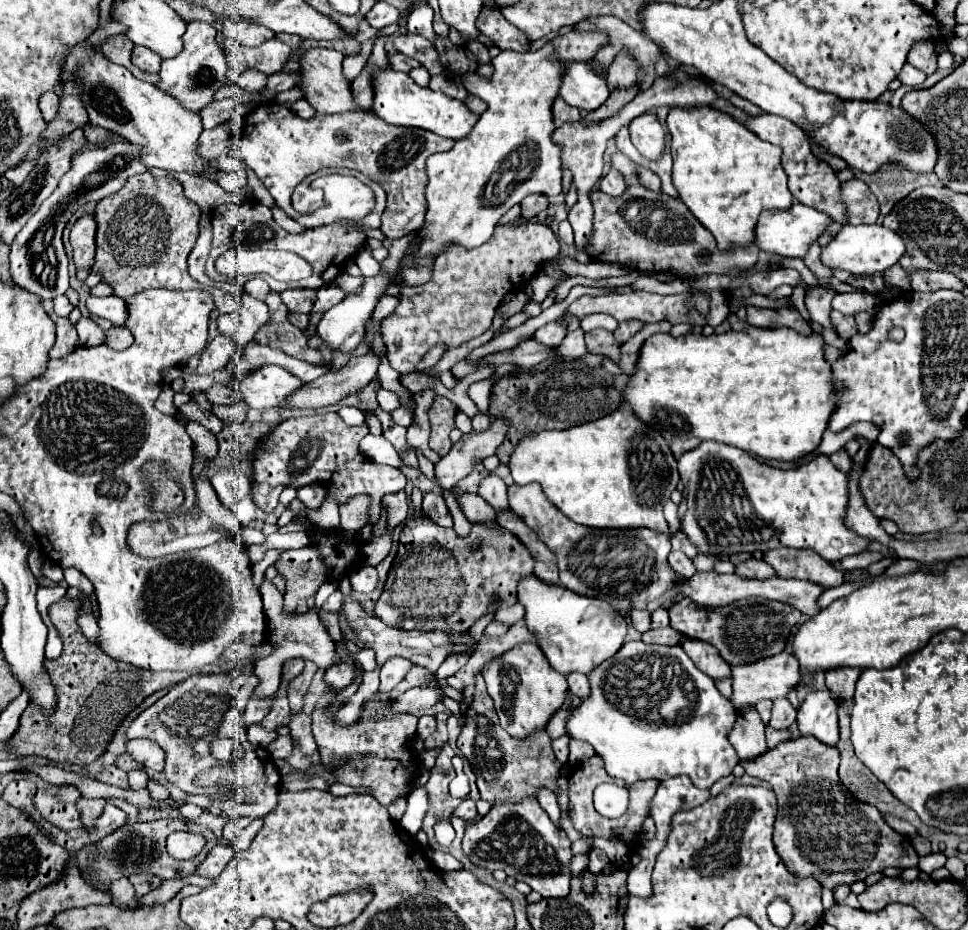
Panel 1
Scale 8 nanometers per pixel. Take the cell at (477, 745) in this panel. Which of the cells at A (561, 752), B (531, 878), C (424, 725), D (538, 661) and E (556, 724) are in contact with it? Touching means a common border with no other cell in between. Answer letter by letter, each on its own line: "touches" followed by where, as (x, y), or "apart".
A: touches (554, 754)
B: touches (514, 802)
C: apart
D: touches (498, 716)
E: touches (549, 734)

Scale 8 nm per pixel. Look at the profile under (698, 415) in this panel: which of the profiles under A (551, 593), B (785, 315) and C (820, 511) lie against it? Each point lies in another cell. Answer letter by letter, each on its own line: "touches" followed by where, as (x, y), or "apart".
A: apart
B: touches (780, 327)
C: touches (726, 444)

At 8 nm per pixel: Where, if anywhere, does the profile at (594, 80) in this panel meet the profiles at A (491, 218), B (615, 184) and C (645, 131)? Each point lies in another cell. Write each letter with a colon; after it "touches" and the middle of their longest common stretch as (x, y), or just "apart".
A: touches (577, 62)
B: apart
C: apart

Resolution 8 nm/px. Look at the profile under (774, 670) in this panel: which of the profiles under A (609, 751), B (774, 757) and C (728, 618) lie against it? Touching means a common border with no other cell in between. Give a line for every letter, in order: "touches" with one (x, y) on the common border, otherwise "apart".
A: touches (733, 705)
B: apart
C: touches (757, 659)

